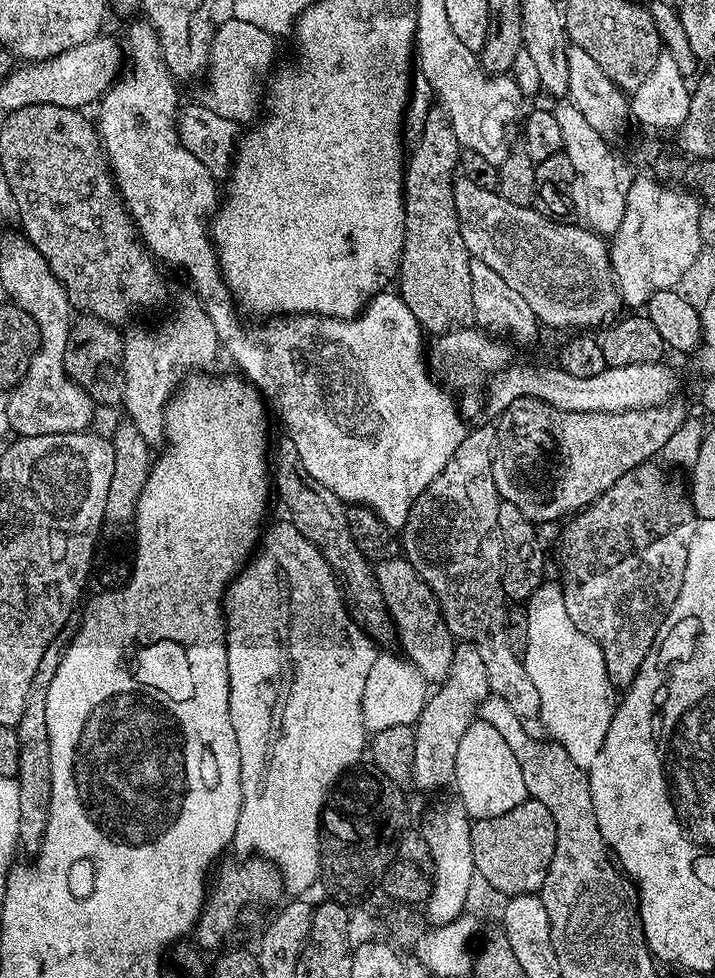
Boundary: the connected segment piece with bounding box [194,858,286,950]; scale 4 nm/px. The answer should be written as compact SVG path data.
M263 858L228 859L219 861L204 898L204 909L196 920L194 940L204 950L218 947L239 926L240 915L247 910L248 904L272 904L286 892L284 880L270 861Z

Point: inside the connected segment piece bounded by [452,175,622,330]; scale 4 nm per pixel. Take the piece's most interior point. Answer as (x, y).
(564, 271)

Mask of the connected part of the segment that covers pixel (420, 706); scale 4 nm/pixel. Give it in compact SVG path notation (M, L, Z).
M377 655L366 686L362 689L362 722L369 733L390 730L390 726L413 726L420 719L430 695L429 681L403 655Z

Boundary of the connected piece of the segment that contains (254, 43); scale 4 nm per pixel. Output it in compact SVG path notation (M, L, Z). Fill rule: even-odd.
M235 18L222 22L212 36L208 51L208 89L202 96L203 104L214 110L214 114L222 114L222 118L230 118L241 126L251 125L257 119L256 103L262 100L262 81L277 63L276 40L273 33L262 30L262 26L253 26L251 22Z

